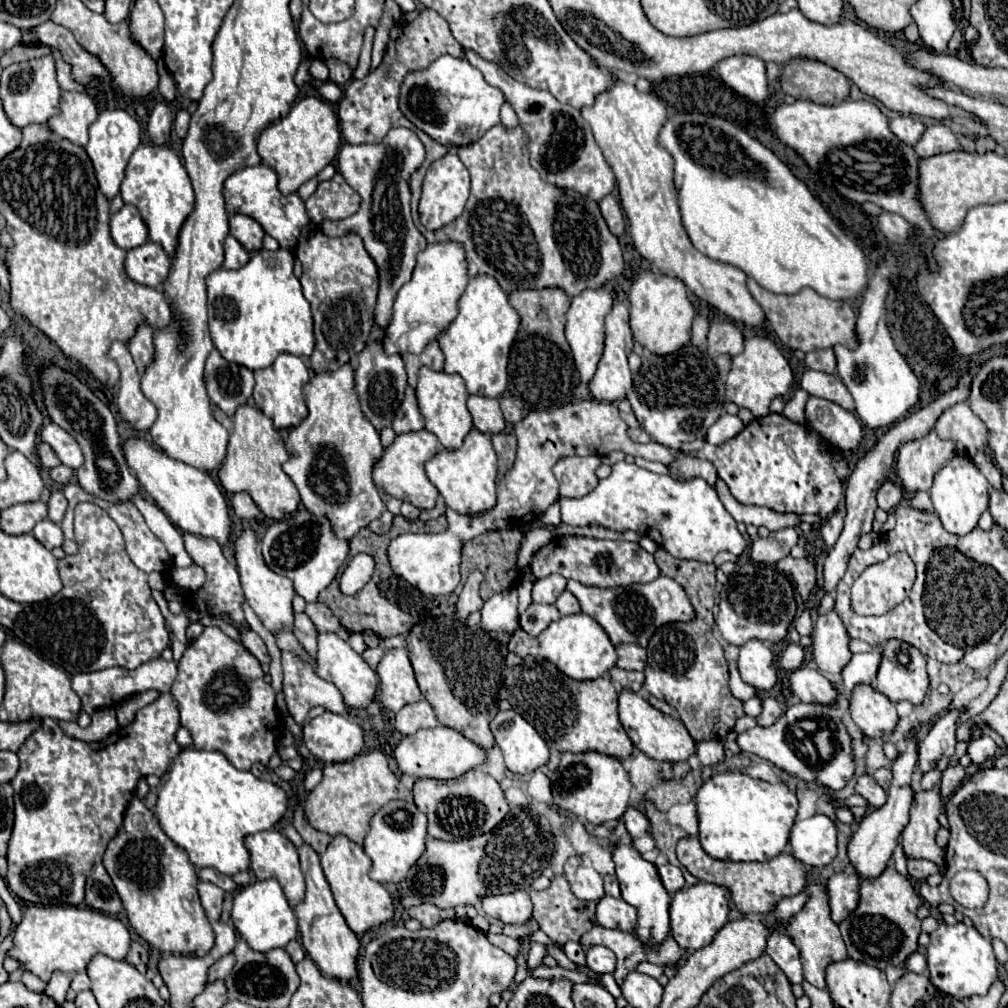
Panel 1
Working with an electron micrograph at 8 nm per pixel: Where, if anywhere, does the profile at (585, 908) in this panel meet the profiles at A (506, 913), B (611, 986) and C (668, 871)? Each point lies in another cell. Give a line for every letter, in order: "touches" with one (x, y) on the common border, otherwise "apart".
A: touches (532, 903)
B: apart
C: apart

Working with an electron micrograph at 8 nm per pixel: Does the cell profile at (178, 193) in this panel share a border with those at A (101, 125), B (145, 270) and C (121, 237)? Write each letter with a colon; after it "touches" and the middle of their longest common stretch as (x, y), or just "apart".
A: touches (126, 166)
B: touches (161, 246)
C: touches (141, 217)

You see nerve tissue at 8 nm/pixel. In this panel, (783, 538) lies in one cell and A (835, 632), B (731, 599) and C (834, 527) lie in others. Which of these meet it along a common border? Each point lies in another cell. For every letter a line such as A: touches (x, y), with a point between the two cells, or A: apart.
A: apart
B: touches (757, 561)
C: apart

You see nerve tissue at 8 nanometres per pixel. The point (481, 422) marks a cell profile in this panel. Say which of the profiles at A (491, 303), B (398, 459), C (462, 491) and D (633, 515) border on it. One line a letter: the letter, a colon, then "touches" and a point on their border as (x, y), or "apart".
A: touches (484, 395)
B: apart
C: touches (481, 431)
D: apart

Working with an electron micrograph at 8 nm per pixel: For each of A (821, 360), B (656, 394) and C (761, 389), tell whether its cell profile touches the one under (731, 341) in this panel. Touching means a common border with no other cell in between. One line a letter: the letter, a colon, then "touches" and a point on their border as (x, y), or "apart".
A: apart
B: touches (708, 353)
C: touches (743, 347)

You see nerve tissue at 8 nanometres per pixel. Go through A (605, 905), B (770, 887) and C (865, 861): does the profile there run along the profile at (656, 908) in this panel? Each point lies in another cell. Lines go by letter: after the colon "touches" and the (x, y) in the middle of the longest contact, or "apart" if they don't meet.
A: touches (636, 911)
B: apart
C: apart

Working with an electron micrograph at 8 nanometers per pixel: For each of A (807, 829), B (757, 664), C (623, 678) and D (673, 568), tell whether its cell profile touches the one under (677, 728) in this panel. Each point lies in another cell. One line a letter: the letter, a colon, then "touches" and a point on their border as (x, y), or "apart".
A: apart
B: apart
C: touches (631, 690)
D: touches (686, 729)

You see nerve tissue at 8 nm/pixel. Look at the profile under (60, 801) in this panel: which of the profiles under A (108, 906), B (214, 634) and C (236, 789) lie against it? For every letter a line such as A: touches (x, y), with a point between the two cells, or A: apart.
A: touches (86, 880)
B: touches (176, 707)
C: touches (171, 763)

